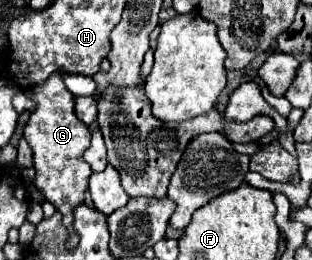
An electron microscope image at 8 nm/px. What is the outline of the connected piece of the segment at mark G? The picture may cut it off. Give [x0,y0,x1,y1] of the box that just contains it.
[25,72,91,228]

